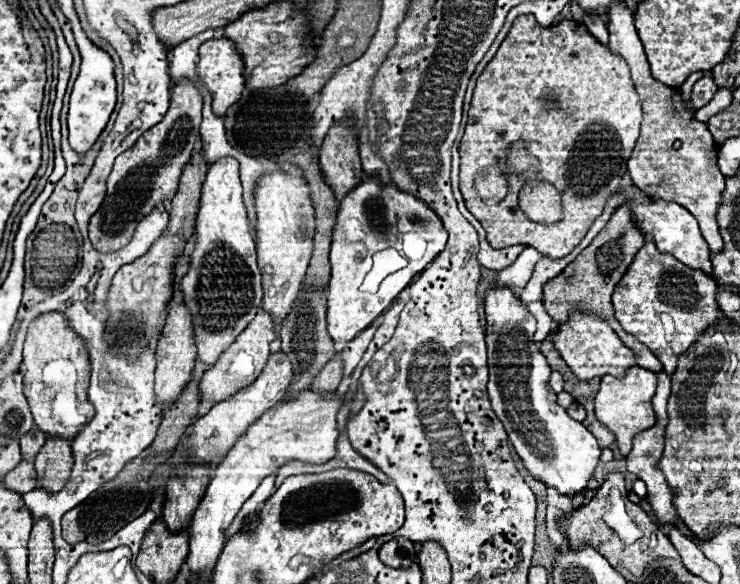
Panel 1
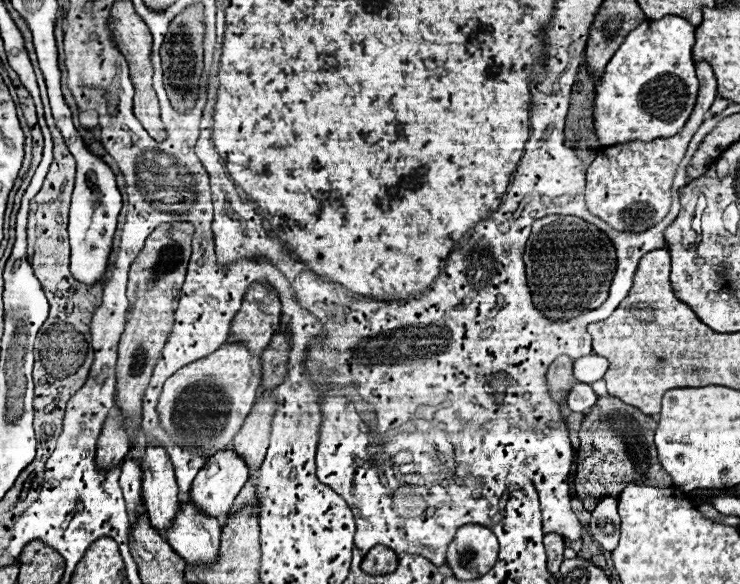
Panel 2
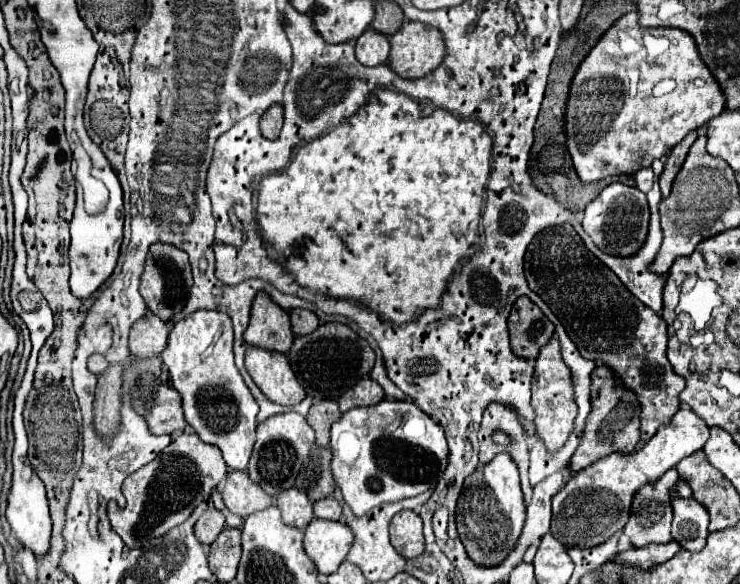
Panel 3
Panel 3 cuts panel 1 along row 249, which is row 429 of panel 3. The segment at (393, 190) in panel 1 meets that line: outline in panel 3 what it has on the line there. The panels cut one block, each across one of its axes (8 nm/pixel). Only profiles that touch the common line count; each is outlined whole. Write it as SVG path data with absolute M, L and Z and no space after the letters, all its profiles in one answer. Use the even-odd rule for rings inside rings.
M382 400L376 406L352 408L346 414L342 414L340 420L336 420L332 426L330 448L334 454L332 476L338 488L342 490L344 502L350 506L356 518L364 516L374 506L398 502L398 500L412 498L412 496L418 496L430 490L440 480L440 474L444 474L446 464L448 464L448 442L446 442L444 428L434 418L430 418L426 412L422 412L414 402L400 402L400 400L396 402ZM396 412L402 414L402 422L396 430L388 432L386 426L396 416Z

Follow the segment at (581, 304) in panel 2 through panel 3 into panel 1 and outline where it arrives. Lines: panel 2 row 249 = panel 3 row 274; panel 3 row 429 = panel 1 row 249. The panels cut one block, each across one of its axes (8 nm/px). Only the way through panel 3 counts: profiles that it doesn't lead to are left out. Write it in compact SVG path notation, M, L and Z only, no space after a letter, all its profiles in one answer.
M646 242L636 254L612 292L612 304L620 326L650 348L668 376L674 374L680 354L684 354L708 328L718 326L722 318L716 282L704 272L676 262L674 256L658 252L654 242Z

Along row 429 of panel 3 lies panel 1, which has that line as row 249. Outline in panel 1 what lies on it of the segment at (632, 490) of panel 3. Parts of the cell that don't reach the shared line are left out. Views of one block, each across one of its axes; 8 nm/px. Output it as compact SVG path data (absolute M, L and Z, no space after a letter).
M636 186L626 188L626 200L632 200L632 220L644 230L646 240L654 240L658 250L664 250L668 254L672 254L676 260L684 262L686 266L692 266L694 270L702 270L708 276L712 276L712 266L710 266L710 248L706 244L706 240L700 234L698 222L696 218L684 210L682 206L674 204L674 202L660 202L654 200L650 196L646 196L644 192L640 192Z

